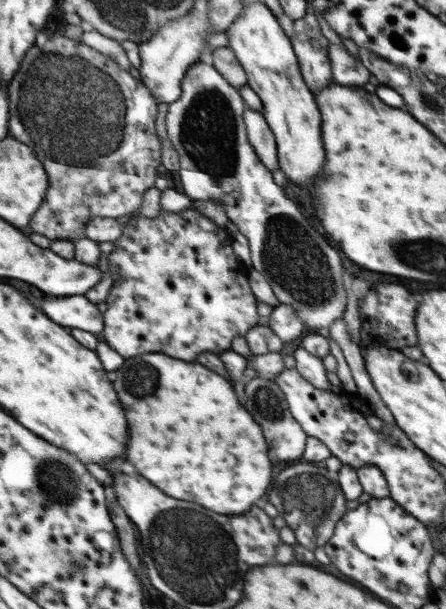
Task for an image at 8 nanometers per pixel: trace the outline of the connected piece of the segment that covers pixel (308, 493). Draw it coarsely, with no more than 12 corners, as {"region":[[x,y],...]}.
{"region":[[286,467],[270,501],[310,551],[351,506],[338,473]]}

